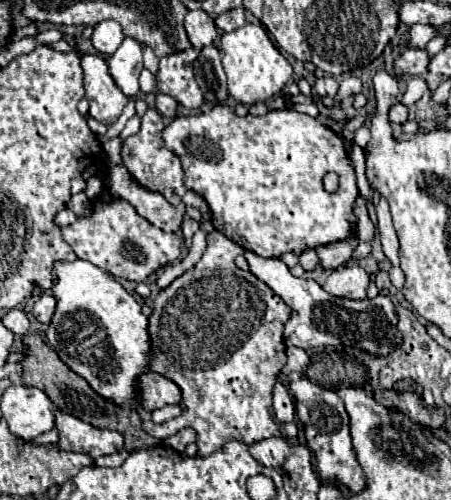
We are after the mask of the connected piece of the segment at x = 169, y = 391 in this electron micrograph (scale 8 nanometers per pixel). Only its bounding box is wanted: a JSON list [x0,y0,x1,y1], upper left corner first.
[137,372,181,412]

